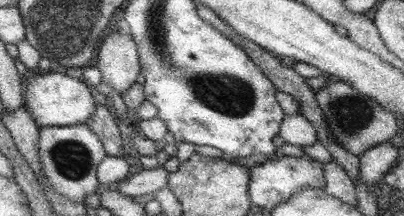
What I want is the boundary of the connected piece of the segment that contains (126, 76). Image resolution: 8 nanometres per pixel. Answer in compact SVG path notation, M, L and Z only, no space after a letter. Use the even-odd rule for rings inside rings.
M125 28L111 34L99 48L97 68L102 74L102 83L123 94L139 76L138 49Z

